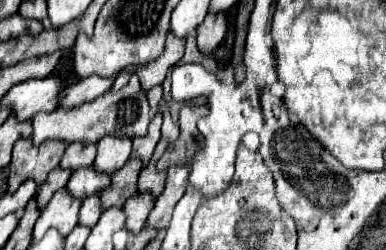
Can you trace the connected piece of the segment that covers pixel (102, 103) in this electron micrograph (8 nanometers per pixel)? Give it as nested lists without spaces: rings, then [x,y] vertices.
[[[133,76],[127,84],[127,88],[121,88],[117,92],[105,92],[101,96],[97,96],[91,102],[85,102],[77,108],[73,108],[73,112],[51,112],[51,114],[37,114],[33,118],[33,148],[37,148],[43,140],[61,140],[65,144],[73,144],[73,142],[81,142],[81,144],[95,144],[99,142],[103,136],[107,134],[117,134],[117,138],[137,138],[137,136],[145,136],[147,126],[151,122],[151,108],[147,104],[147,96],[141,90],[141,84],[137,80],[137,76]]]

